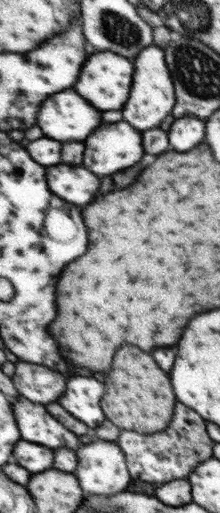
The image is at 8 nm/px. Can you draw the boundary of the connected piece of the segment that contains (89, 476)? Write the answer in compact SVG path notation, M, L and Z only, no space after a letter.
M93 441L79 447L77 457L77 479L89 495L115 495L131 483L123 451L115 443Z

